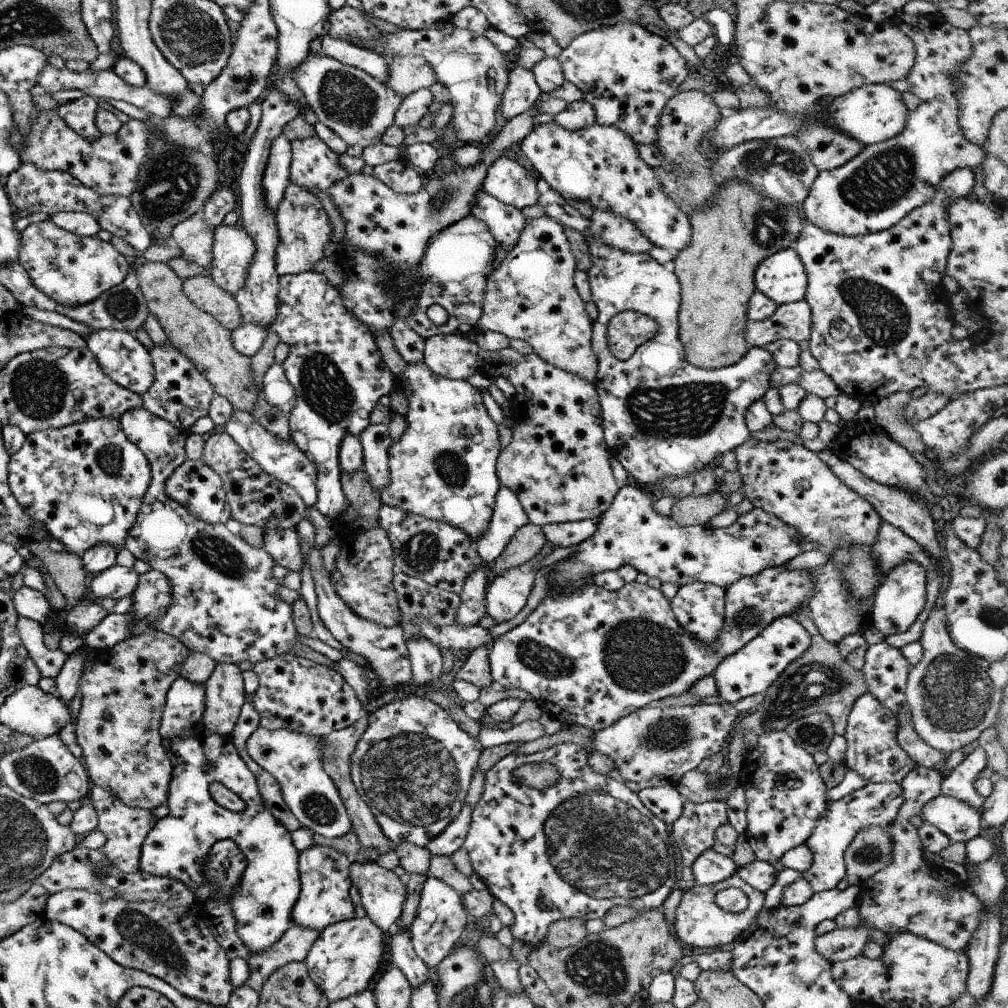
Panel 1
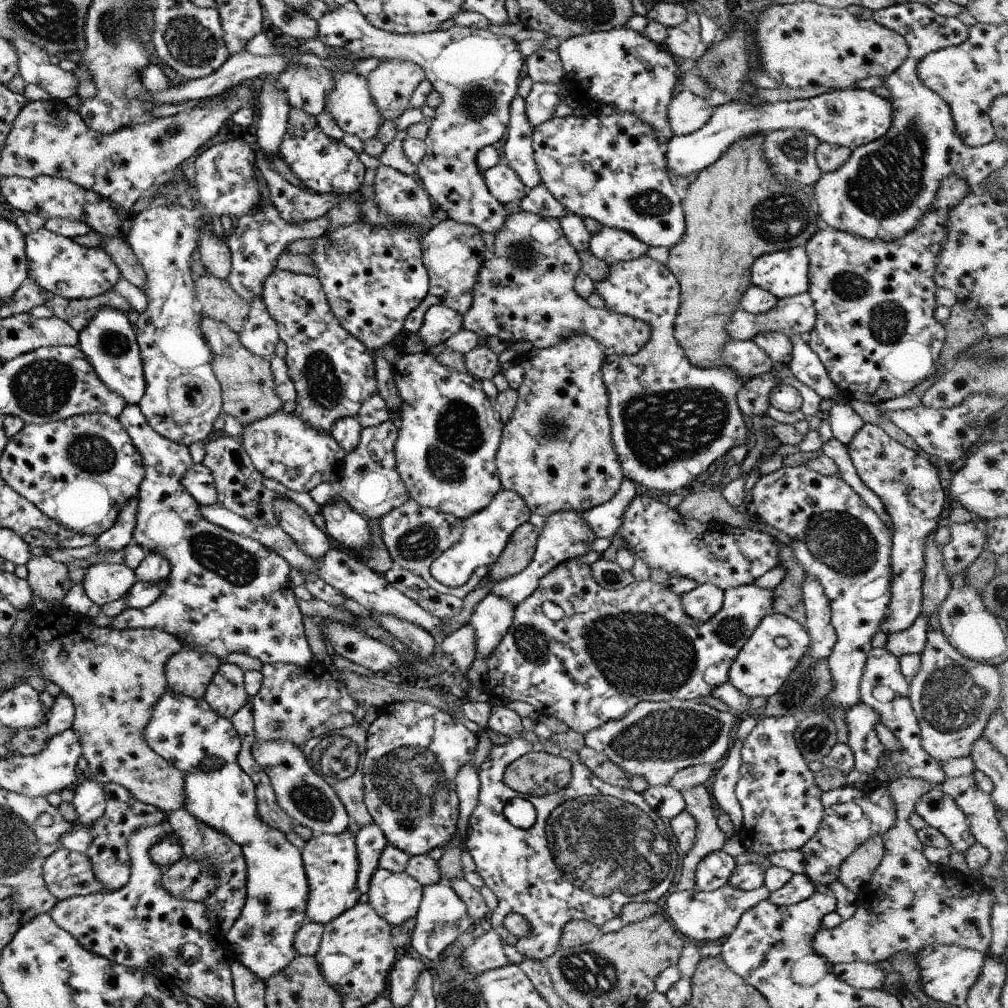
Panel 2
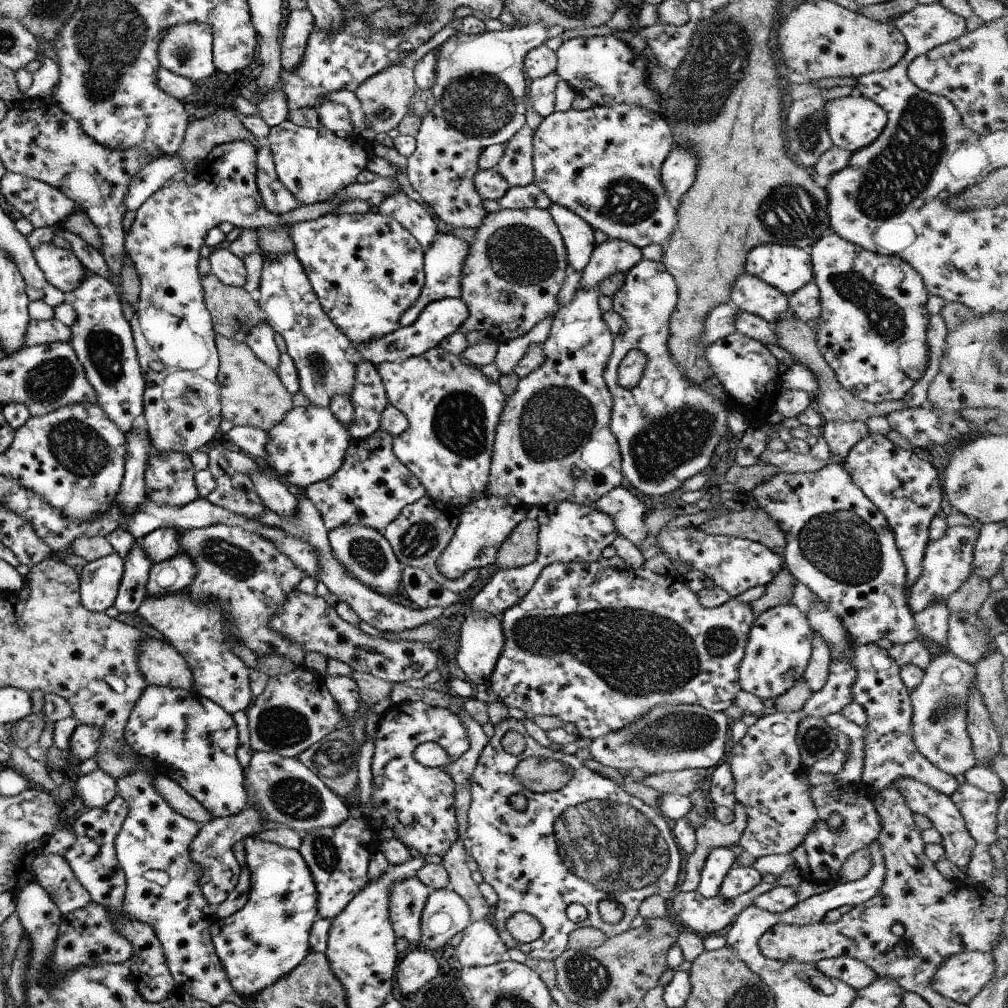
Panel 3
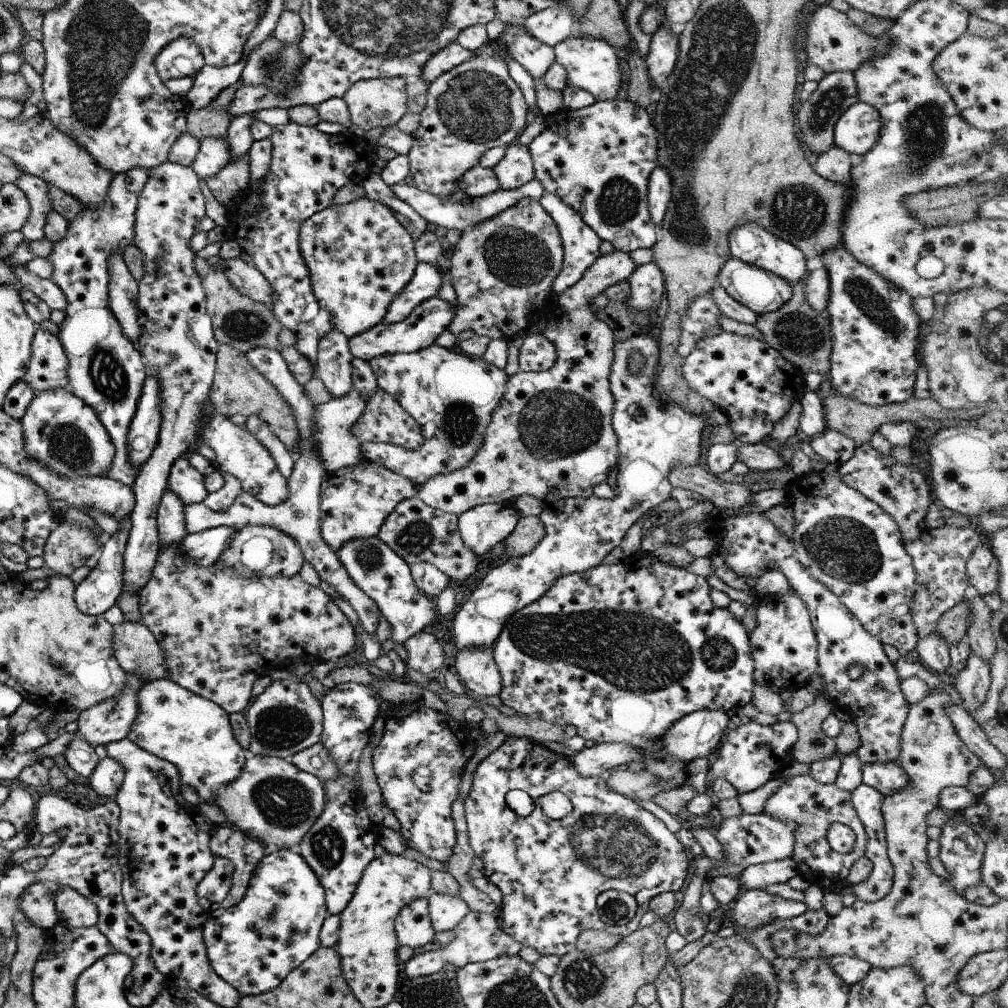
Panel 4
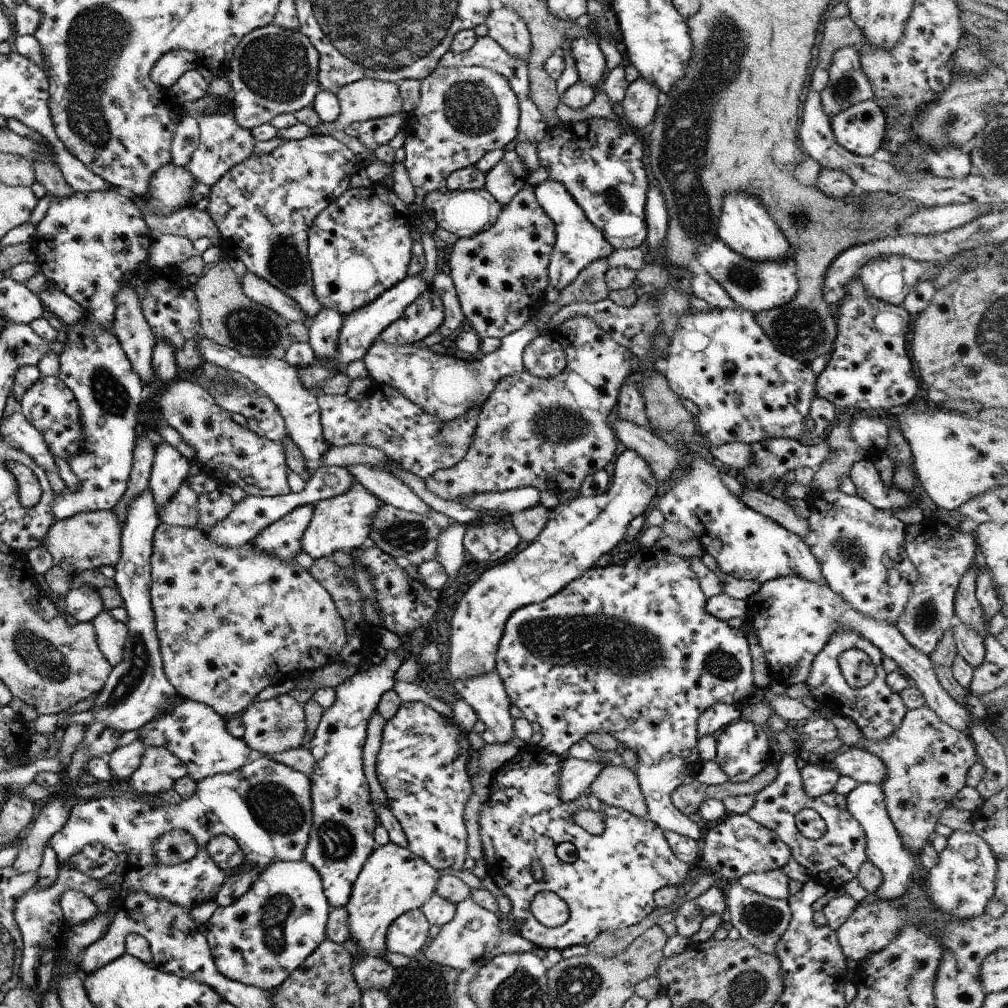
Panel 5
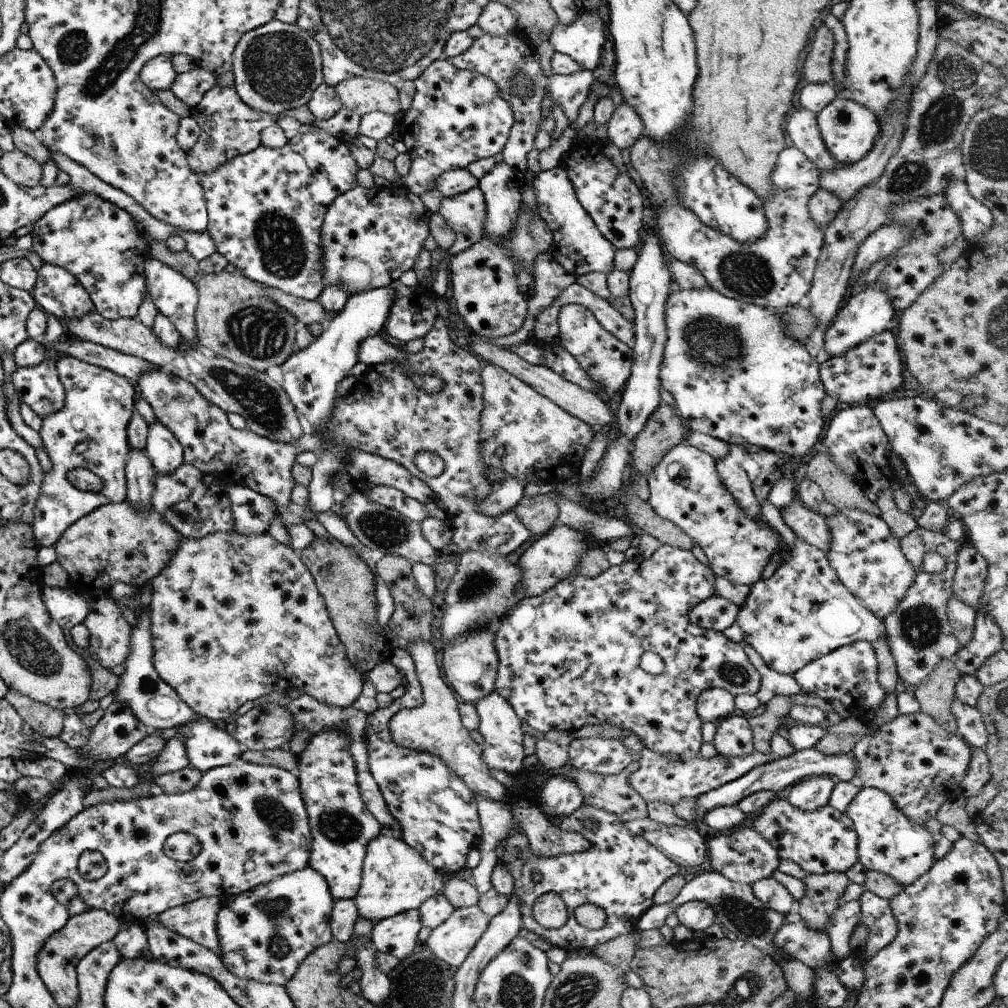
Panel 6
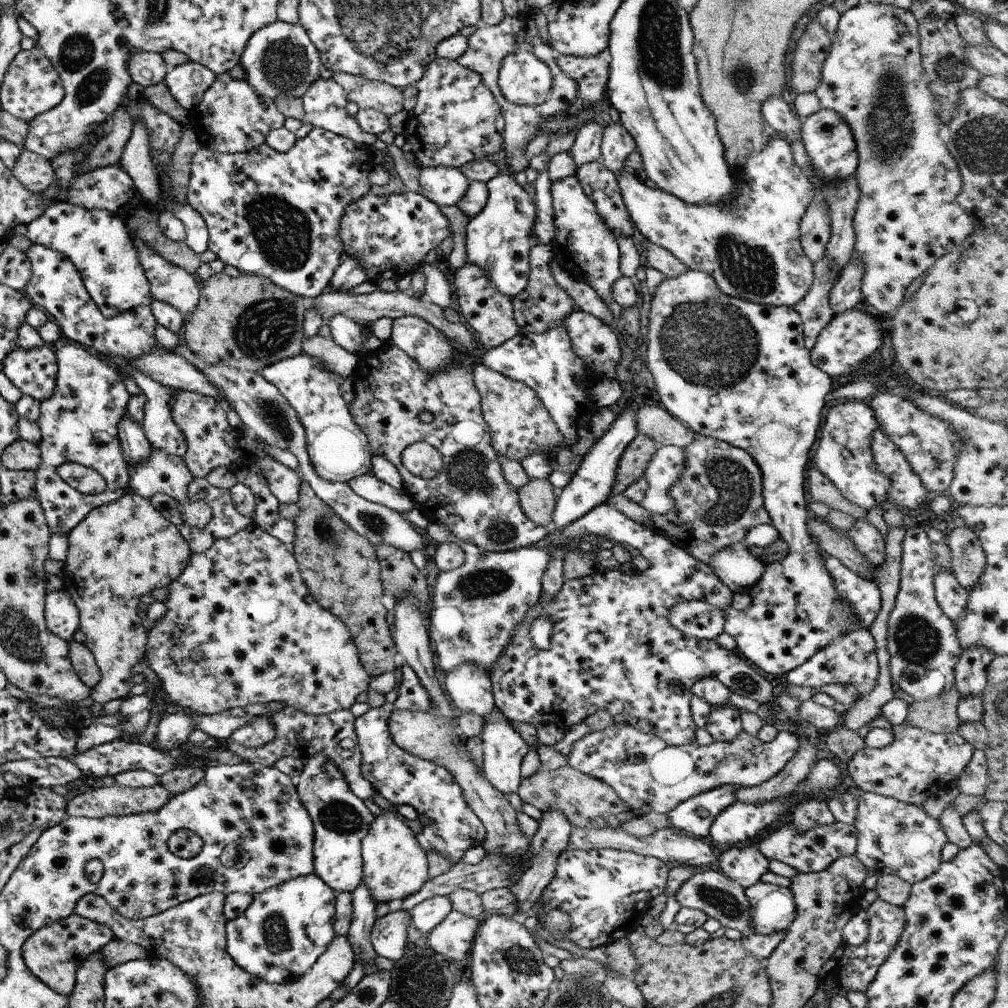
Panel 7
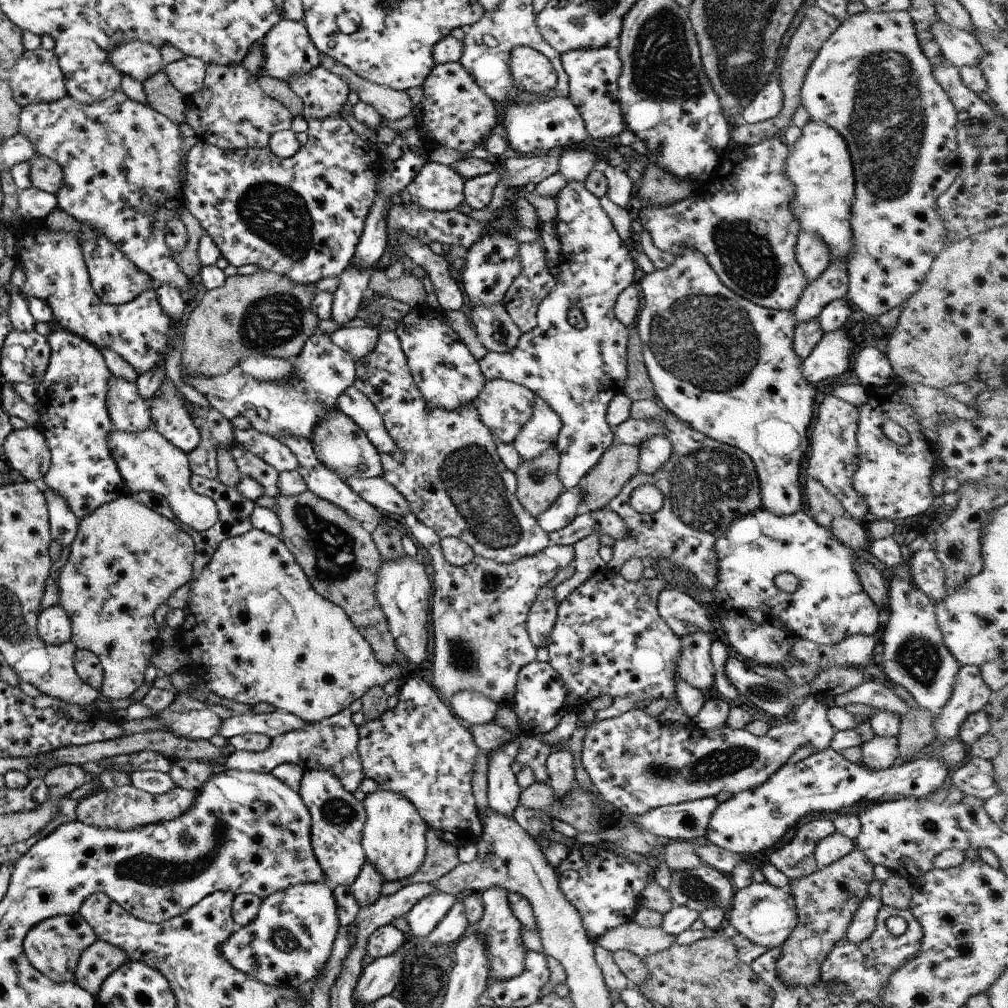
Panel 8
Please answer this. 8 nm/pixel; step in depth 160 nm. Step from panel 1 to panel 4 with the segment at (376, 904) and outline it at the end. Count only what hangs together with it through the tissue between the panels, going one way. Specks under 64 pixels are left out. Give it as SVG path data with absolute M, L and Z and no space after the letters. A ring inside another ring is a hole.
M419 897L399 909L394 920L394 933L399 945L405 945L412 948L415 952L421 950L423 946L429 947L433 943L434 930L428 917L427 897Z

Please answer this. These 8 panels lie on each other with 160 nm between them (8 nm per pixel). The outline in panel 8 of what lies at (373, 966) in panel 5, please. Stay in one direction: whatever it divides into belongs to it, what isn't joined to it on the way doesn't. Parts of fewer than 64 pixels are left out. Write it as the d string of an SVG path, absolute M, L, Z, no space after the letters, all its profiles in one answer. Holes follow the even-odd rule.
M391 791L372 792L360 803L366 814L360 840L366 862L388 883L410 877L424 859L424 834L428 829L424 820L410 802Z

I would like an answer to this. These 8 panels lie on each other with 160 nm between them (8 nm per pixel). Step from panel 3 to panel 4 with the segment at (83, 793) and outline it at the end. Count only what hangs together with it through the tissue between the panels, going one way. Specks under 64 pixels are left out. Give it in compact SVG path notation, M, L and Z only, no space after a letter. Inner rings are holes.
M106 756L95 765L85 782L95 794L111 798L119 790L122 778L123 771L120 764Z

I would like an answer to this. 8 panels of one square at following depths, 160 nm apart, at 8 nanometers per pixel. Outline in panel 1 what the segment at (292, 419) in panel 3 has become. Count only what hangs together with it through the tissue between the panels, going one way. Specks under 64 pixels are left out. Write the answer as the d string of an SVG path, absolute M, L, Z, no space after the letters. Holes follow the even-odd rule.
M234 410L231 418L223 425L224 431L254 460L278 482L287 483L302 498L306 508L313 507L316 501L314 468L304 454L289 441L280 441L269 434L254 418L245 411Z

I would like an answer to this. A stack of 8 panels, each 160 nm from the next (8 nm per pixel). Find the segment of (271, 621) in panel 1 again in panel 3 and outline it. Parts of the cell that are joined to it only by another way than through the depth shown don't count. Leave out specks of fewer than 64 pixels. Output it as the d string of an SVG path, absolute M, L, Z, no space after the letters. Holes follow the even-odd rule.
M149 441L148 457L144 468L146 498L159 505L170 507L182 507L189 504L199 497L193 480L195 471L188 453L161 452L155 450ZM217 524L202 529L177 532L179 532L179 552L188 557L194 566L194 575L186 586L188 597L194 603L200 603L204 607L208 603L216 605L220 609L222 625L228 629L228 636L235 644L247 646L258 658L265 654L277 654L289 658L296 666L301 666L306 653L304 648L285 635L274 631L269 626L269 619L278 613L286 600L285 595L297 590L297 583L304 572L301 572L301 569L298 569L287 555L281 554L272 542L246 530Z

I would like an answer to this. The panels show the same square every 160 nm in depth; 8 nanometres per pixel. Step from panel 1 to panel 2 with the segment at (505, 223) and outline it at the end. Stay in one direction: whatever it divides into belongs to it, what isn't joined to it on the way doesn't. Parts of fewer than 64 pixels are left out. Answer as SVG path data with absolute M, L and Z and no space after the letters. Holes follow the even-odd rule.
M341 5L337 6L337 10L326 11L317 20L315 20L318 40L324 45L331 47L338 47L347 53L354 54L359 59L362 58L377 58L377 60L388 61L391 59L397 59L398 61L411 61L416 64L424 72L424 78L430 82L433 90L436 90L441 97L441 102L437 107L434 108L435 115L429 122L429 130L427 131L426 137L423 142L426 144L425 156L419 161L415 168L415 178L419 184L423 187L423 190L428 194L434 208L439 208L445 211L447 218L468 225L476 226L480 231L489 232L489 234L495 234L504 225L505 218L508 217L507 210L503 207L503 204L497 202L489 191L486 189L482 173L479 172L477 165L475 164L475 153L484 146L495 144L499 142L503 136L506 135L506 128L509 118L509 103L511 99L516 95L517 83L519 82L519 70L524 63L524 55L521 54L517 48L516 42L508 37L499 36L491 33L489 29L476 29L471 27L458 27L453 25L447 30L434 30L428 33L419 34L397 34L392 32L384 31L383 29L375 28L368 20L352 5Z

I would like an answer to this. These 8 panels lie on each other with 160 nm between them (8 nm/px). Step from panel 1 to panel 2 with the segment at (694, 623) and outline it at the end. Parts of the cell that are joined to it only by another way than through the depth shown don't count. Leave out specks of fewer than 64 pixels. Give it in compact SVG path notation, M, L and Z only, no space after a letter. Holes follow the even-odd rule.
M695 585L693 590L680 595L683 612L693 622L708 621L721 608L723 591L715 585Z

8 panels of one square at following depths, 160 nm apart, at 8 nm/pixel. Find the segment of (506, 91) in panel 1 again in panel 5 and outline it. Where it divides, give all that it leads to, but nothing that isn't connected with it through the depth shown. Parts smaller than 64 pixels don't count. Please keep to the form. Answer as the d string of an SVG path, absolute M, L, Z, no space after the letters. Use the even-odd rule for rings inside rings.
M508 147L501 159L484 174L484 190L501 206L506 206L526 184L527 172L523 160Z

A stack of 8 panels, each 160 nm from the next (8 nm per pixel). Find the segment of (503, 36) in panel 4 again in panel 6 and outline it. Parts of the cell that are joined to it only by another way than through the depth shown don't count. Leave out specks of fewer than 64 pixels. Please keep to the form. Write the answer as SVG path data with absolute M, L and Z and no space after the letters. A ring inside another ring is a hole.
M488 1L478 16L476 24L483 32L500 37L509 34L515 28L516 19L506 6Z

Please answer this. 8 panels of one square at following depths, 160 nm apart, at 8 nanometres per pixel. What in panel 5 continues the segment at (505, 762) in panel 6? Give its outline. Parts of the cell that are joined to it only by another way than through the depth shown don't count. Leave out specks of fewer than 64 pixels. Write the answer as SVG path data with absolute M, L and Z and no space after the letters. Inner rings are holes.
M495 671L477 674L477 676L467 678L467 680L465 678L463 680L454 680L450 682L448 688L468 706L471 706L479 722L485 726L485 731L480 734L483 743L505 744L515 737L512 727L514 719L509 714L511 705L505 694L503 684L501 684L501 680L499 680L499 676Z

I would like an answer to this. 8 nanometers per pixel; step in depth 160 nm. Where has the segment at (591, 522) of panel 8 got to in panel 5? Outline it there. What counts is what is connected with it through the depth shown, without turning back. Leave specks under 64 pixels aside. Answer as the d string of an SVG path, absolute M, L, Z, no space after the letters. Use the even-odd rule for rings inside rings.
M656 547L640 548L627 558L623 564L609 564L605 568L591 568L585 570L582 576L569 582L555 595L549 596L541 603L527 604L517 608L509 614L504 625L501 639L495 654L495 672L503 684L505 694L510 705L517 707L528 723L537 723L543 735L537 744L538 748L555 754L561 758L565 756L569 748L579 740L585 739L588 733L607 733L616 741L620 749L629 749L637 756L637 771L635 777L638 781L641 796L646 806L646 819L655 824L655 827L663 831L670 831L679 835L687 836L700 843L701 830L696 821L680 814L670 802L670 795L675 788L696 776L701 760L697 753L697 720L705 708L713 704L731 703L734 706L742 705L748 700L755 690L753 683L753 668L749 653L749 646L741 629L730 628L727 622L721 622L709 612L705 612L706 597L699 587L699 580L695 578L693 570L687 564L687 558L669 554Z

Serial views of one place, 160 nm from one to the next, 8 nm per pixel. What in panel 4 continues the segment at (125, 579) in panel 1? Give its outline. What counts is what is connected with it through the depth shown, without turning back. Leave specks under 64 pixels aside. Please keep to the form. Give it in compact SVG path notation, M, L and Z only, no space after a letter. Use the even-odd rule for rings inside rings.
M120 526L120 530L108 538L104 538L99 550L97 563L90 568L87 576L74 588L73 598L76 607L86 615L102 615L105 610L115 605L117 596L123 590L122 584L122 556L125 548L128 530Z

